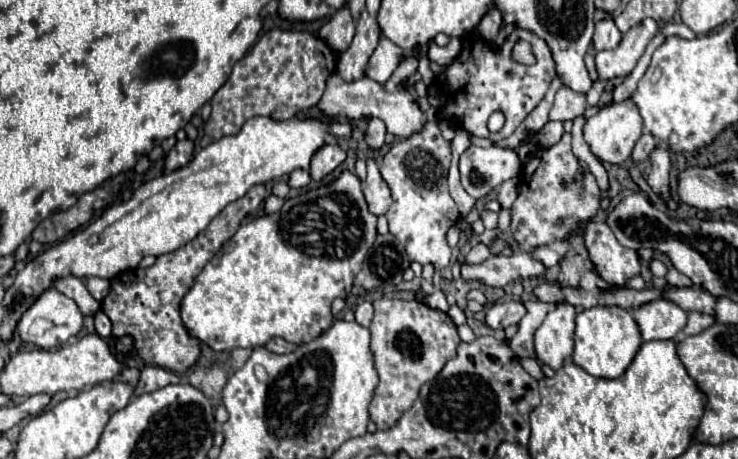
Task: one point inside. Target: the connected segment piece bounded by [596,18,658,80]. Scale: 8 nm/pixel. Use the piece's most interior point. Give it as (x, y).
(619, 62)

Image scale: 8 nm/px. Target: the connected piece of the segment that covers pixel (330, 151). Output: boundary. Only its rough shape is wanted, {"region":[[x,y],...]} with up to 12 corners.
{"region":[[338,144],[322,146],[310,164],[312,180],[320,182],[346,160]]}

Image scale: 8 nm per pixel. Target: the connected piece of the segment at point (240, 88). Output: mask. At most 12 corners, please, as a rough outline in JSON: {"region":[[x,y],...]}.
{"region":[[266,32],[210,100],[205,134],[318,104],[332,48]]}

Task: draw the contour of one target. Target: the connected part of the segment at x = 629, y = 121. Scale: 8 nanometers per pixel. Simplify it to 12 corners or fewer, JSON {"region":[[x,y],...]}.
{"region":[[632,100],[604,106],[584,126],[600,162],[630,158],[642,136]]}

